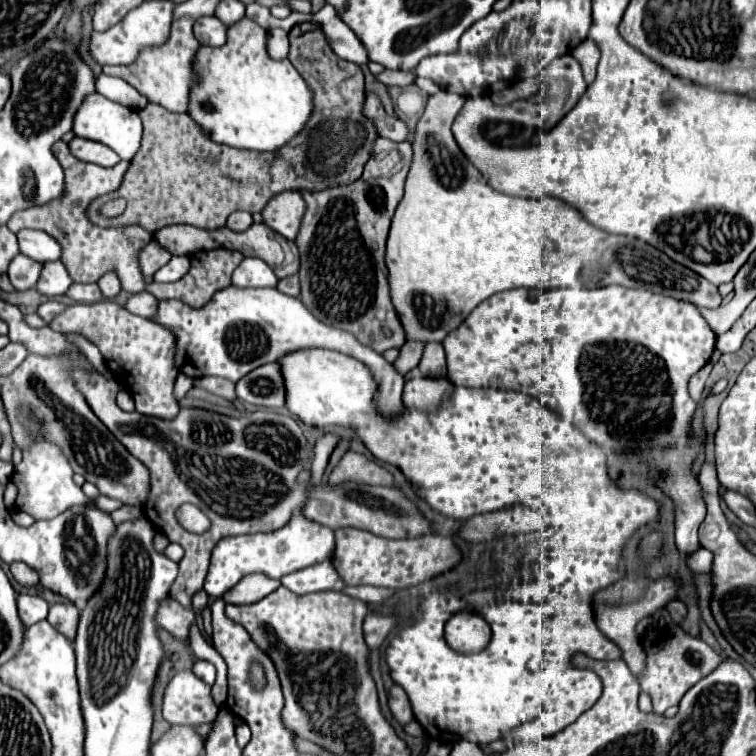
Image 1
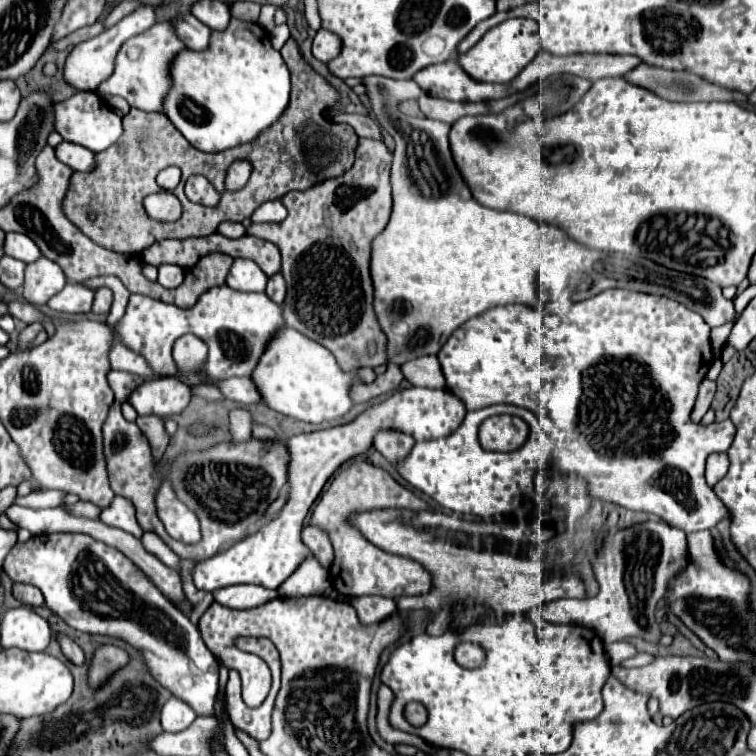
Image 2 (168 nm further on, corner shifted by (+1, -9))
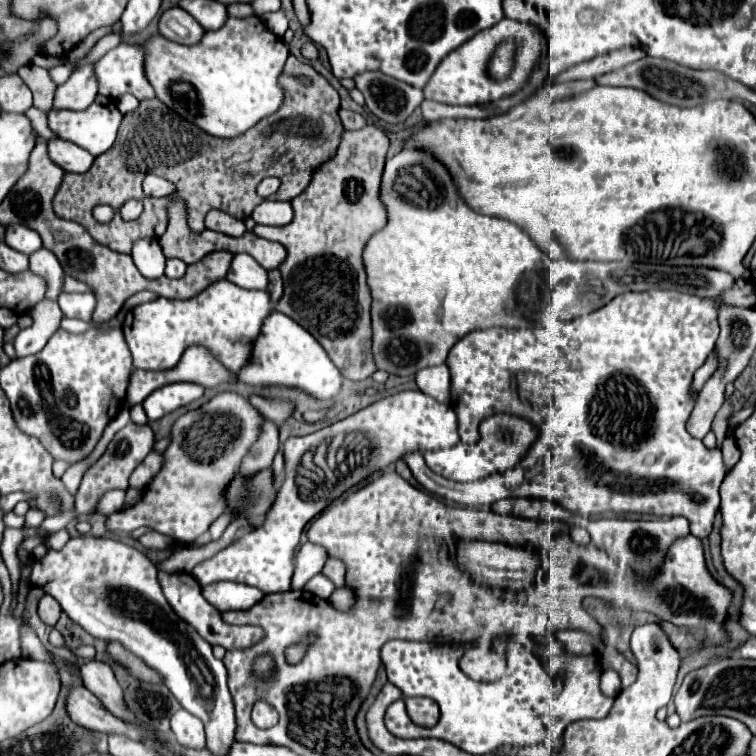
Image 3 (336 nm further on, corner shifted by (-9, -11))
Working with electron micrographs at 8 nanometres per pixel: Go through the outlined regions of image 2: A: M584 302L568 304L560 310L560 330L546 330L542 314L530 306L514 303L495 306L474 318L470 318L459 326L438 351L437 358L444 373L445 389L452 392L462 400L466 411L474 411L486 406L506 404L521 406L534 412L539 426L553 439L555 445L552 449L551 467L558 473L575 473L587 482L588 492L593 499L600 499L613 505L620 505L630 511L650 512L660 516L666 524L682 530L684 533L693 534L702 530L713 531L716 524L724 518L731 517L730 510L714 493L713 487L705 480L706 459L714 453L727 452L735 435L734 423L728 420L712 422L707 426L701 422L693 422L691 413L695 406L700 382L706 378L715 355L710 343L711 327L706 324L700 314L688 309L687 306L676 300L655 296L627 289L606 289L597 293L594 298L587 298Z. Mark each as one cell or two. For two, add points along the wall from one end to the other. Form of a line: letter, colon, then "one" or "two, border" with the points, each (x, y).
A: one

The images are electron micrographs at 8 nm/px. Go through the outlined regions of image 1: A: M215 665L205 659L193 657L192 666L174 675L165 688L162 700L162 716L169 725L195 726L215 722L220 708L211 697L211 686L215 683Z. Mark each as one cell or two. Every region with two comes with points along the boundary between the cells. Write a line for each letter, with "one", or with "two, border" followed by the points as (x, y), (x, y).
A: two, border (189, 668), (200, 680), (210, 686)

